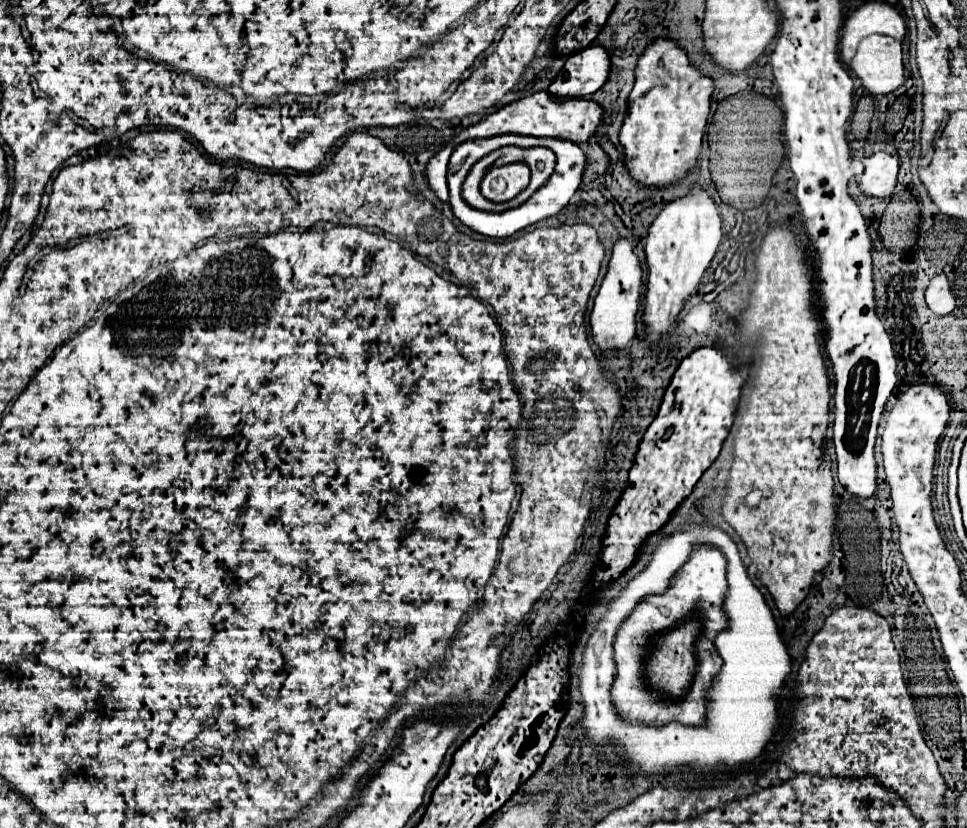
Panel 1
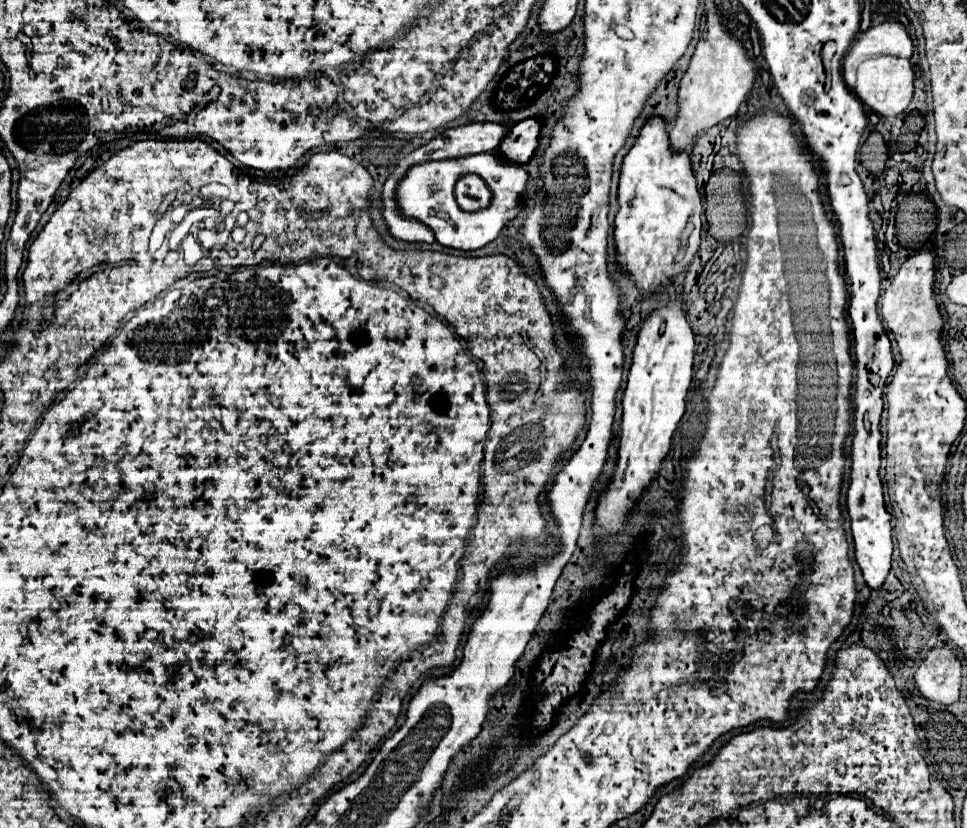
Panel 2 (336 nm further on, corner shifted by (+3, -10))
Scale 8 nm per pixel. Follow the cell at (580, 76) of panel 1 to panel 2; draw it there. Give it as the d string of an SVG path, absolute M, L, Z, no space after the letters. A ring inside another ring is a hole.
M528 118L518 122L514 128L508 130L506 138L498 146L498 156L502 156L510 164L526 164L536 148L538 148L538 134L540 134L540 120Z

